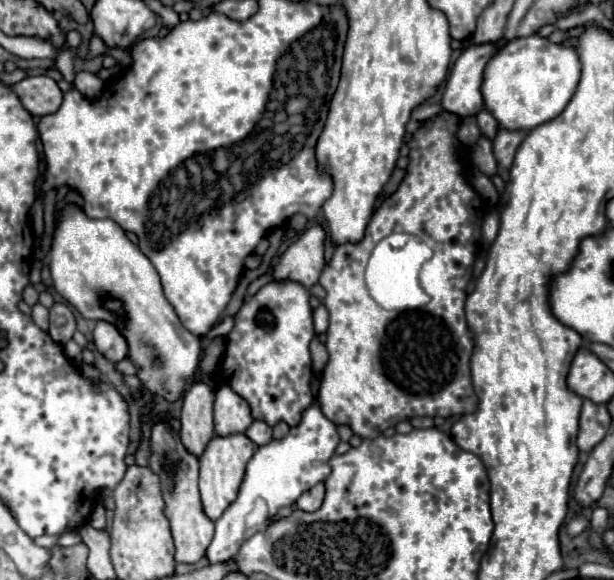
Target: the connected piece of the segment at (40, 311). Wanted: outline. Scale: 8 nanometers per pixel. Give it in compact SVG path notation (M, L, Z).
M36 303L34 307L32 307L32 319L34 319L34 323L40 327L40 329L48 329L48 309L44 307L44 305L40 305L40 303Z

